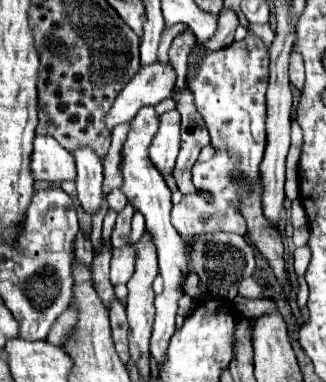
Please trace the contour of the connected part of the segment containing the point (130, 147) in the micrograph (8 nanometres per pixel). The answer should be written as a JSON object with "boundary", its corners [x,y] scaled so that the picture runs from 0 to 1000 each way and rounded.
{"boundary":[[[433,280],[433,291],[420,291],[420,301],[408,306],[396,353],[371,390],[371,458],[377,458],[371,500],[383,505],[390,526],[420,552],[439,558],[451,579],[451,599],[469,615],[469,636],[488,668],[488,720],[506,736],[506,757],[494,772],[475,777],[482,825],[475,825],[475,851],[469,851],[469,877],[463,877],[463,929],[475,935],[482,950],[494,950],[494,940],[506,935],[506,908],[525,877],[537,872],[543,788],[561,777],[561,736],[580,715],[580,688],[574,688],[561,626],[543,615],[537,594],[525,589],[525,495],[512,490],[500,458],[475,442],[469,421],[457,416],[457,395],[451,395],[469,353],[482,348],[482,322],[488,322],[488,301],[475,296],[469,280]]]}

